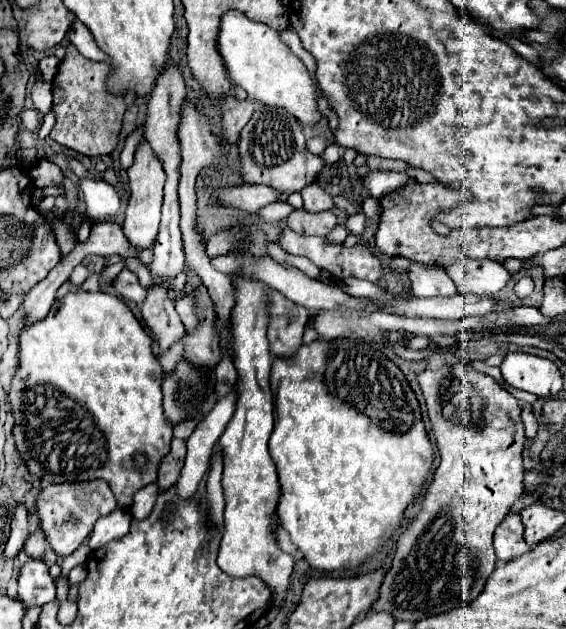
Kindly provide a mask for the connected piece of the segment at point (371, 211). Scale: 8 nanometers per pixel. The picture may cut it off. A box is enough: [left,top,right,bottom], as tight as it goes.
[360,196,381,243]

